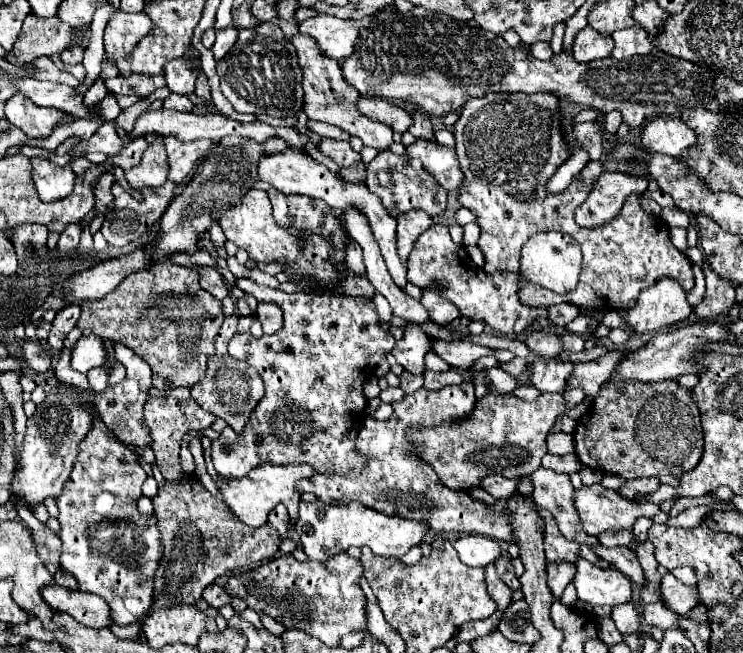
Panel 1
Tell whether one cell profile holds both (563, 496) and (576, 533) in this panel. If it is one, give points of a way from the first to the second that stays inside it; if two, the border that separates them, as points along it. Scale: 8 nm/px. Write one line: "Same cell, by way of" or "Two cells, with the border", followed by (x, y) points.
Same cell, by way of (571, 515)

